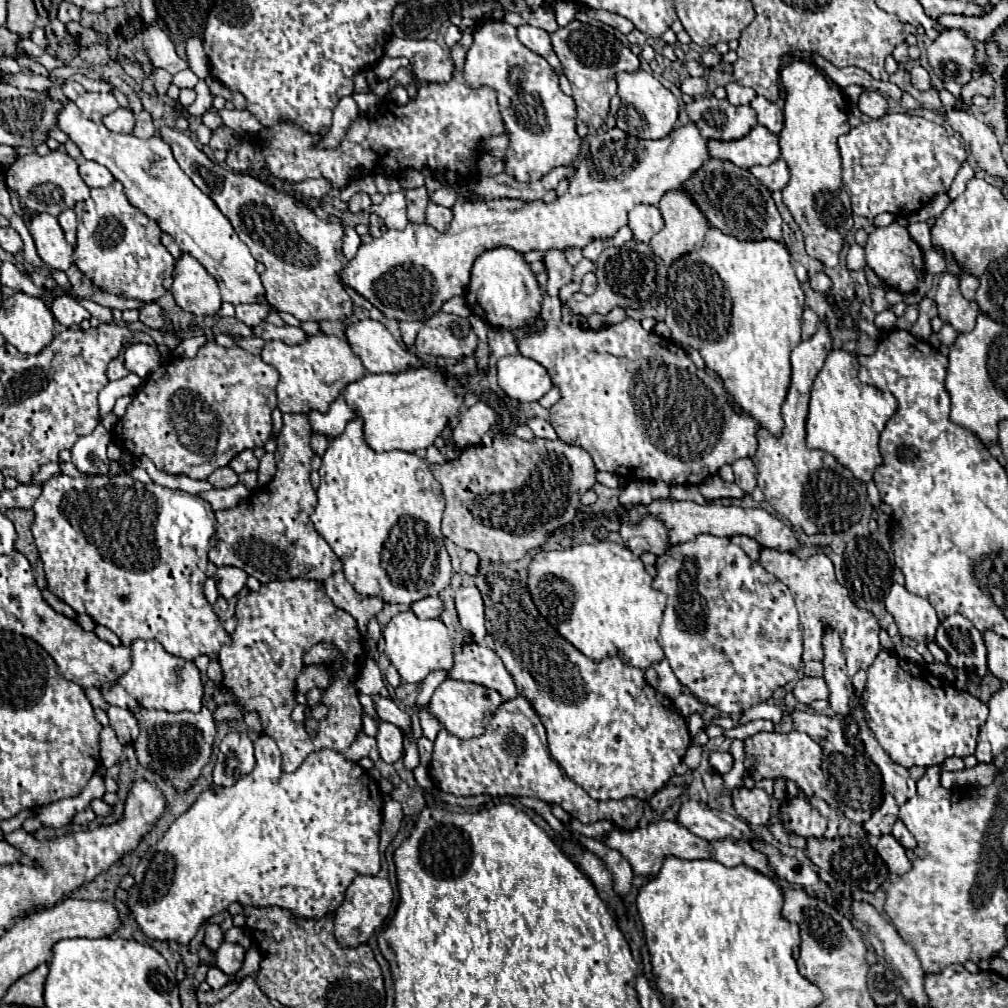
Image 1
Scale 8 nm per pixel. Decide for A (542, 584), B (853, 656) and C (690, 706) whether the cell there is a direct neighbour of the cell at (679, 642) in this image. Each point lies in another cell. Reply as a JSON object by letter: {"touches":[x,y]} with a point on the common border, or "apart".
{"A":{"touches":[662,616]},"B":{"touches":[794,603]},"C":{"touches":[697,697]}}

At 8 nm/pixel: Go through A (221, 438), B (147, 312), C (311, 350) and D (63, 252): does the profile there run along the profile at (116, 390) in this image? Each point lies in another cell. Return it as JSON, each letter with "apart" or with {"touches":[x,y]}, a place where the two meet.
{"A":{"touches":[138,388]},"B":"apart","C":"apart","D":"apart"}

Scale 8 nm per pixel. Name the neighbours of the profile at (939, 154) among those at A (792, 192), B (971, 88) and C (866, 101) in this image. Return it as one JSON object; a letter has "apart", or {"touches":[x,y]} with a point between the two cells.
{"A":{"touches":[841,171]},"B":"apart","C":{"touches":[876,118]}}

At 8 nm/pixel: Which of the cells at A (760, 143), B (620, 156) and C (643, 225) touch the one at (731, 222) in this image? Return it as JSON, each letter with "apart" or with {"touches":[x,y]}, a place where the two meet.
{"A":{"touches":[730,162]},"B":{"touches":[695,172]},"C":"apart"}

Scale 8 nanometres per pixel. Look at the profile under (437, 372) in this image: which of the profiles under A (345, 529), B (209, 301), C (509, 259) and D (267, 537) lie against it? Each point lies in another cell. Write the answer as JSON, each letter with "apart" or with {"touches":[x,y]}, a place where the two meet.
{"A":{"touches":[365,439]},"B":"apart","C":{"touches":[481,318]},"D":{"touches":[309,423]}}

